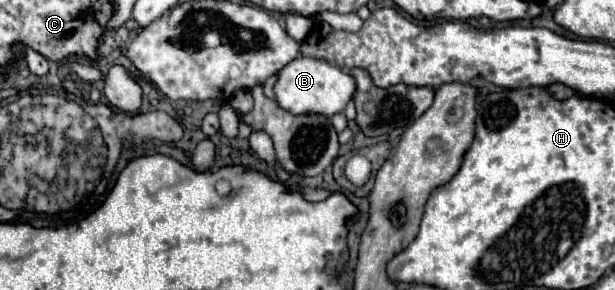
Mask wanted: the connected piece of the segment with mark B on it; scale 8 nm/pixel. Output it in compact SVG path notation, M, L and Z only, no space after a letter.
M297 57L279 71L279 79L275 83L275 99L279 107L293 115L319 113L331 117L345 109L347 101L355 95L355 87L357 85L353 75L343 71L339 65L313 57Z

